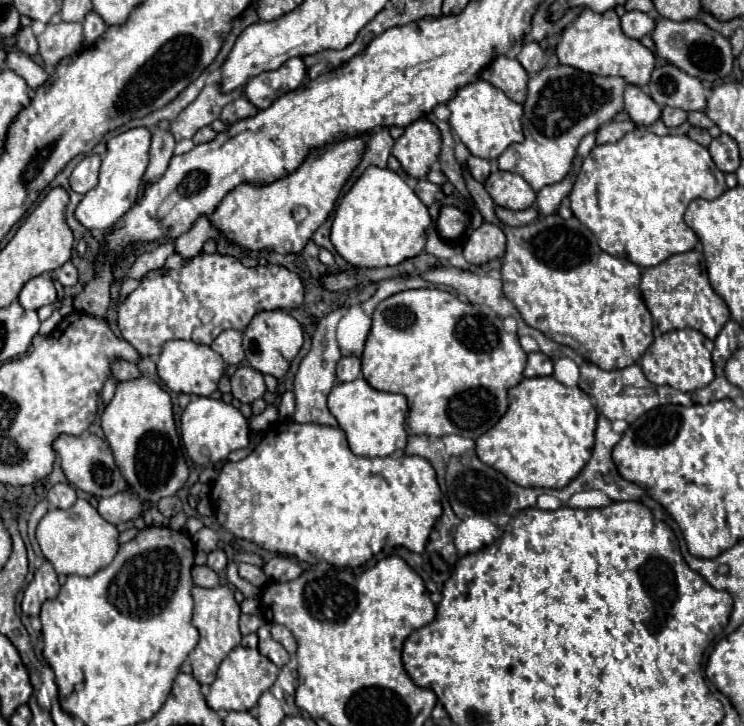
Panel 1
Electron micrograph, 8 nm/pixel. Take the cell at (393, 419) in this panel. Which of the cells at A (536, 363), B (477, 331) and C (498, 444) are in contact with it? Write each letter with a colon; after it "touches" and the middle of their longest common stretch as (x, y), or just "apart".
A: apart
B: touches (388, 391)
C: apart

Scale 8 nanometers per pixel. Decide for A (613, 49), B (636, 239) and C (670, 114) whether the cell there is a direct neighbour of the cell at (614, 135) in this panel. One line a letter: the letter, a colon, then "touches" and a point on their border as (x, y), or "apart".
A: apart
B: touches (618, 139)
C: apart

